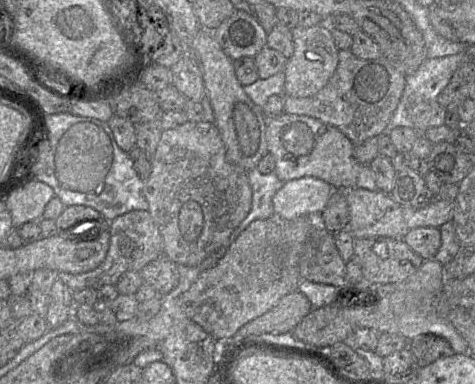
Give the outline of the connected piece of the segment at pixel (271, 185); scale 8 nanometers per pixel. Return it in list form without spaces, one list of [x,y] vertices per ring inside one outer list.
[[[257,167],[247,172],[247,178],[252,191],[251,209],[248,215],[231,233],[230,242],[233,242],[254,220],[264,220],[275,217],[272,198],[284,184],[274,172],[263,175],[259,172]]]

